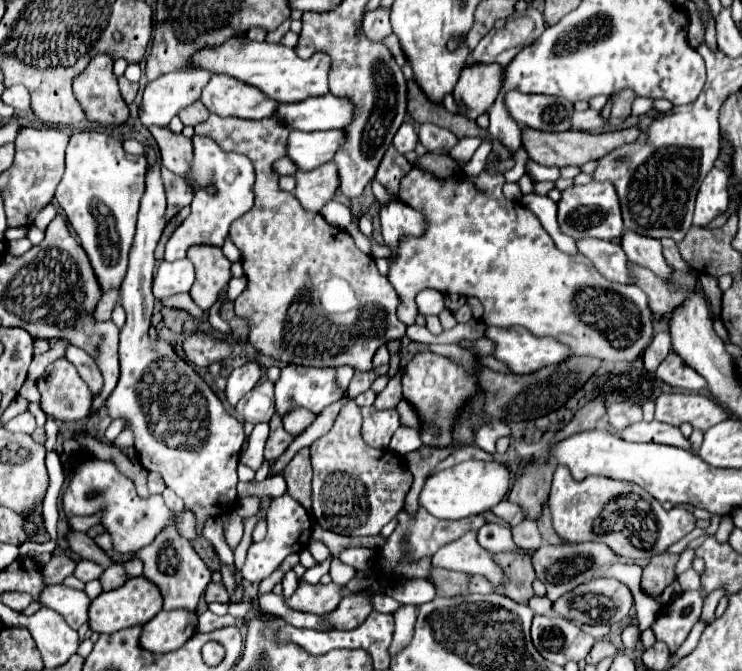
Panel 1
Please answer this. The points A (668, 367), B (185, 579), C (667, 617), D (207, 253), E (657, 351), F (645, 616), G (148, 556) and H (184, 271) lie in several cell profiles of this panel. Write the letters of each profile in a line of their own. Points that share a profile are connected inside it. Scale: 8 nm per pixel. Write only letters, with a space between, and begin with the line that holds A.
A
B G
C
D
E
F
H

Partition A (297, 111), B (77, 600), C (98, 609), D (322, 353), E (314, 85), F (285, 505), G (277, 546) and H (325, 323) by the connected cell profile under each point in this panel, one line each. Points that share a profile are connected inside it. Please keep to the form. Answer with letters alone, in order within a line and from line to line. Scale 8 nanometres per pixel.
A
B
C
D H
E
F G

